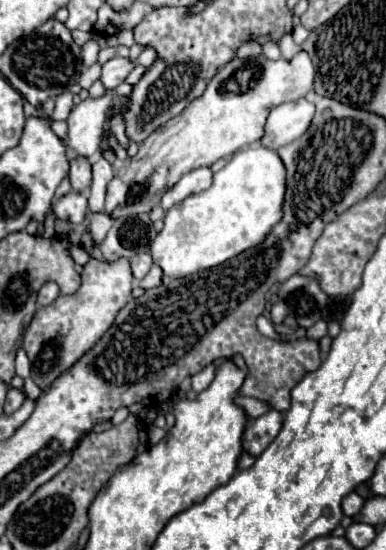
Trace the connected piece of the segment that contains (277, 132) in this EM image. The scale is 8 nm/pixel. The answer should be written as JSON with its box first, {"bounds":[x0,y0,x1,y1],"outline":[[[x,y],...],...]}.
{"bounds":[260,98,314,150],"outline":[[[304,98],[276,106],[266,120],[260,144],[270,150],[276,150],[294,142],[296,138],[300,138],[300,134],[304,134],[304,130],[308,130],[312,114],[314,104],[310,104]]]}

